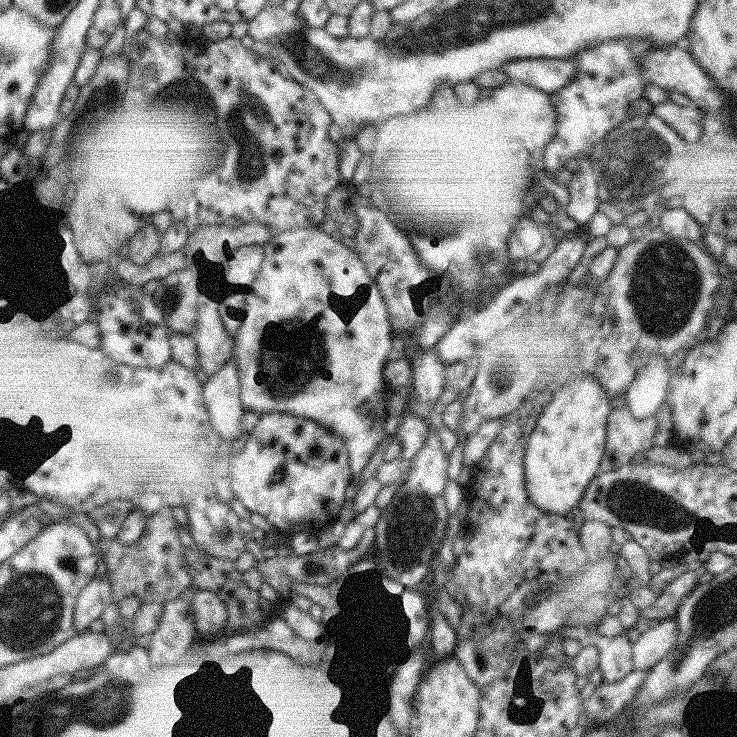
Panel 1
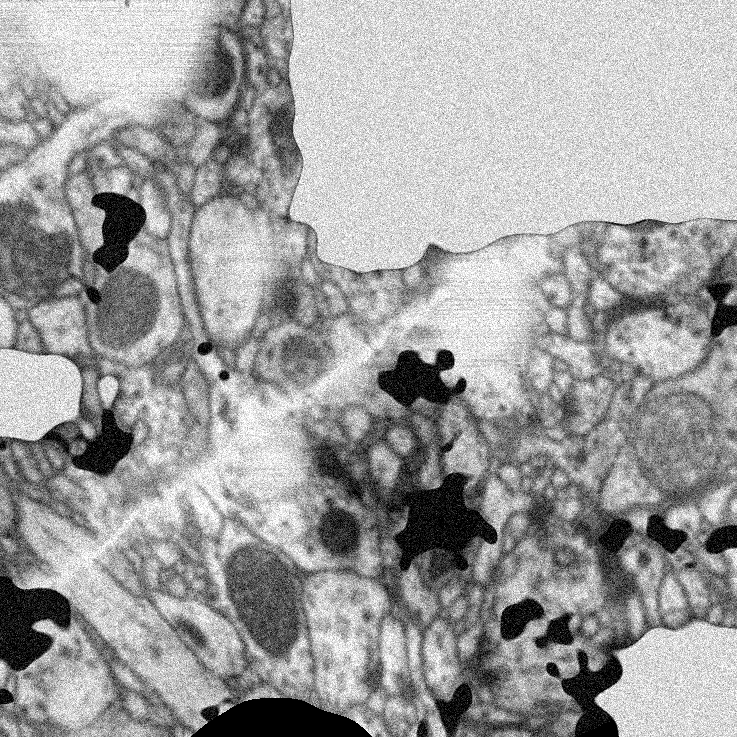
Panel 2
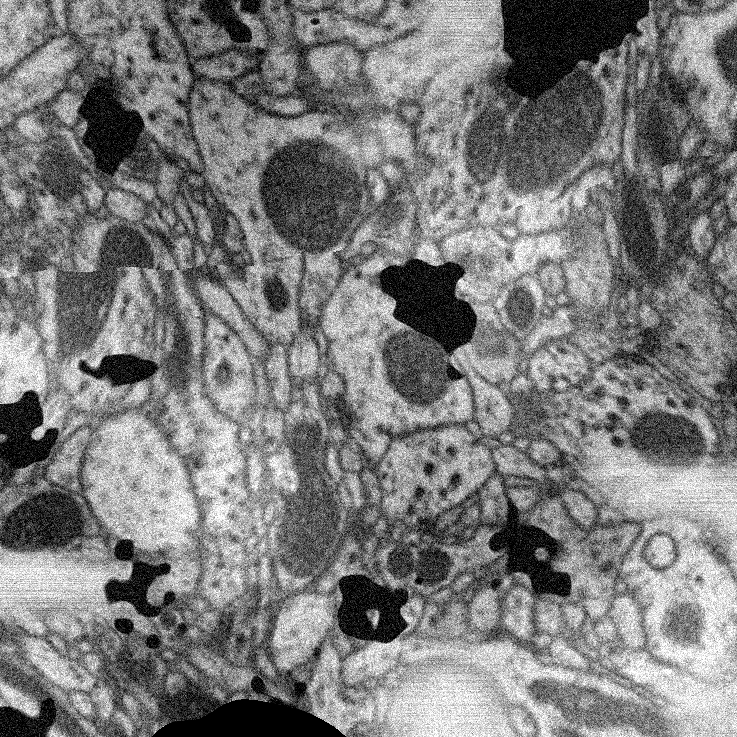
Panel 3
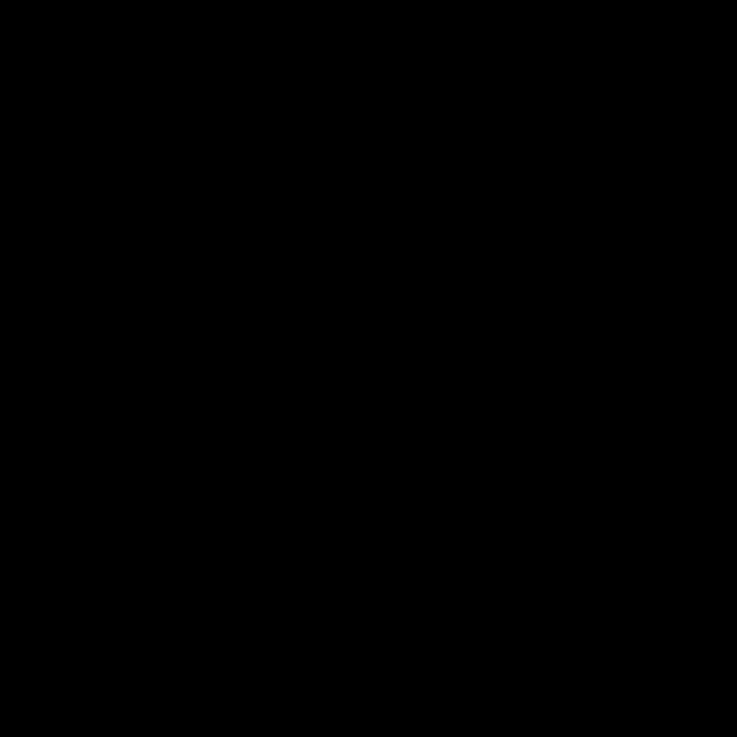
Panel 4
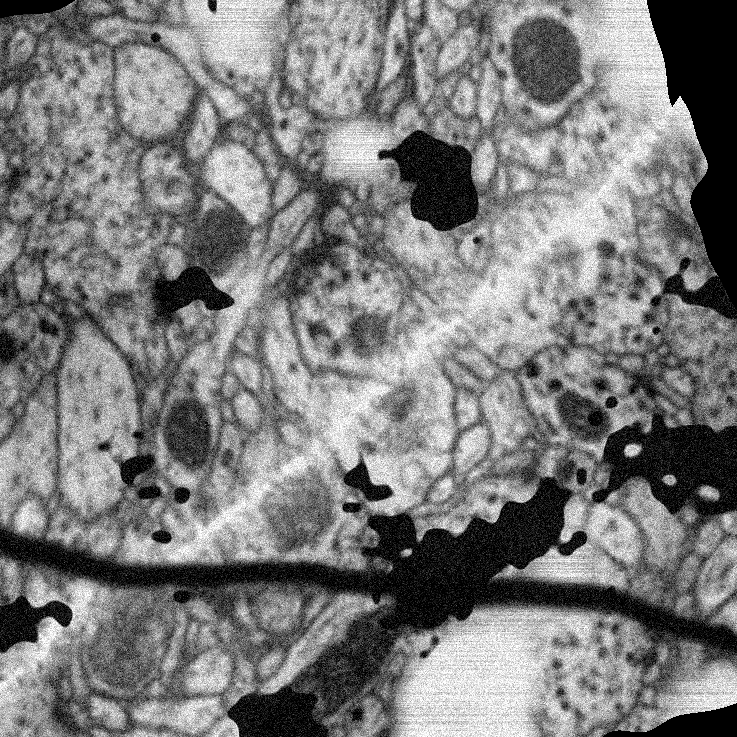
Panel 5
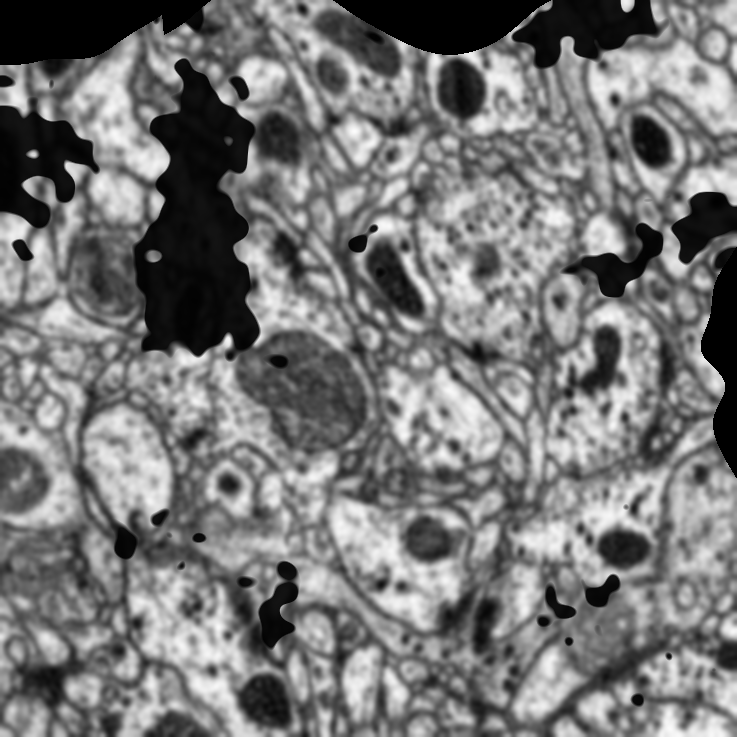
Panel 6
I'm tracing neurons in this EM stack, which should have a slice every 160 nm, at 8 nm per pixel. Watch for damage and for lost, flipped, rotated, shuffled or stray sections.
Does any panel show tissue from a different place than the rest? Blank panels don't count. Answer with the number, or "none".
none

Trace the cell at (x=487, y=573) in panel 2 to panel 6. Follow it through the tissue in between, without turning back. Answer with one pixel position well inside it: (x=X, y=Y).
(x=396, y=695)

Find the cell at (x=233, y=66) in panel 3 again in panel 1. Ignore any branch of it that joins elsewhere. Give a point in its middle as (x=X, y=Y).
(x=546, y=75)

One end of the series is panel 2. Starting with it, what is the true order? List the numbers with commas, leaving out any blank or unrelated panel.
2, 6, 5, 1, 3

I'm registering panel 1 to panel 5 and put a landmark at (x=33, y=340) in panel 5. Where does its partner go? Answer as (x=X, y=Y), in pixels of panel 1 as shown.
(x=595, y=499)

